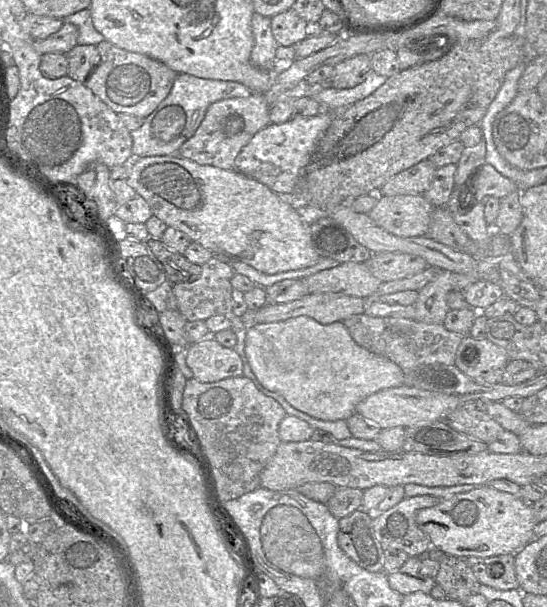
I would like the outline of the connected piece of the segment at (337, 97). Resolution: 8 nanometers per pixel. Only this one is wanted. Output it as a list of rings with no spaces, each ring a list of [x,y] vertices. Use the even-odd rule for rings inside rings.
[[[370,70],[366,79],[359,85],[348,89],[336,89],[330,86],[303,85],[299,89],[299,96],[311,96],[317,100],[323,110],[341,111],[342,109],[363,100],[371,95],[387,80],[387,77]]]

